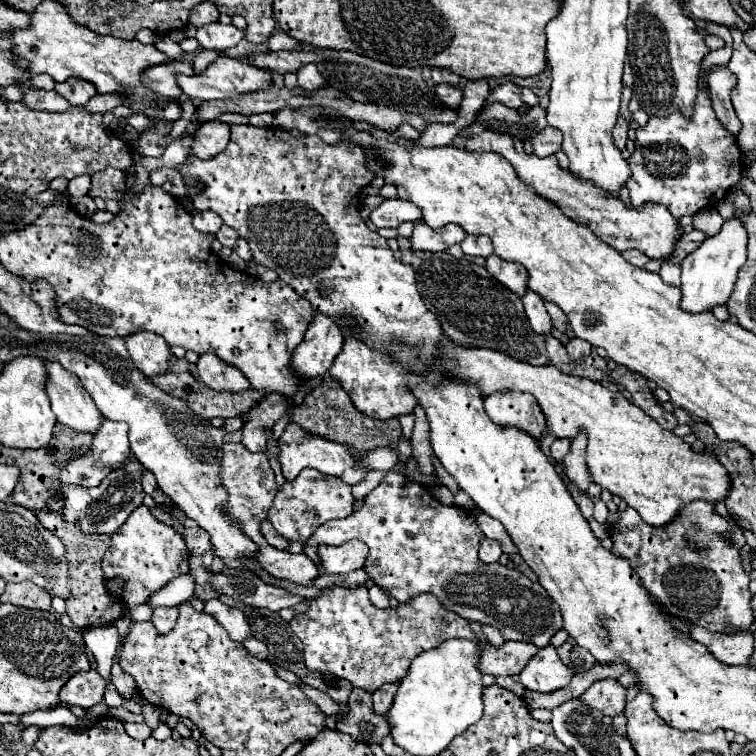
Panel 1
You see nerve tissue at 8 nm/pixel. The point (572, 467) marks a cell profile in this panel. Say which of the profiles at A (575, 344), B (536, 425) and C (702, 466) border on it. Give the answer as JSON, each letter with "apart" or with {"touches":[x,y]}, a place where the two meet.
{"A":"apart","B":"apart","C":{"touches":[585,450]}}

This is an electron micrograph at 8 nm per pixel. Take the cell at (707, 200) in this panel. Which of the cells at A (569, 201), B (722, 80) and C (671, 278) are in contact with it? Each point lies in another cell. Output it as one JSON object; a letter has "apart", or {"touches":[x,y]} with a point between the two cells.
{"A":{"touches":[657,203]},"B":{"touches":[716,116]},"C":"apart"}

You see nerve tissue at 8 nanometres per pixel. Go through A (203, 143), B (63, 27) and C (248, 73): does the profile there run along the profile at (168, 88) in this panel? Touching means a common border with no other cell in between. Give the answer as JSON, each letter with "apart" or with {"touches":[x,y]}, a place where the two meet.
{"A":"apart","B":{"touches":[151,89]},"C":{"touches":[176,79]}}

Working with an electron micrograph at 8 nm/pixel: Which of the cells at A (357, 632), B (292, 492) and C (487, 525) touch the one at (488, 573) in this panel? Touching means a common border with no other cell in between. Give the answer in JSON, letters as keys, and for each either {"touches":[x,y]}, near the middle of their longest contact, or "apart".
{"A":{"touches":[439,602]},"B":{"touches":[326,522]},"C":{"touches":[477,523]}}

